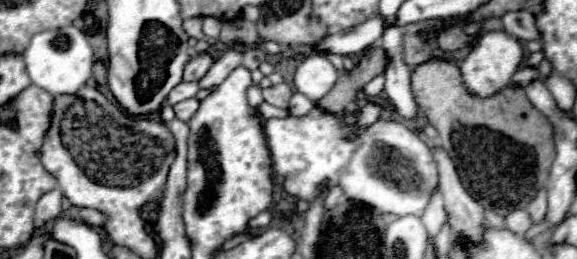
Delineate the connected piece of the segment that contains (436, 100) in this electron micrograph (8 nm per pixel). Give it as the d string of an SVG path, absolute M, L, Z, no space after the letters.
M429 60L411 68L411 90L429 124L437 128L439 144L449 152L457 170L463 172L459 174L463 186L483 208L491 208L505 216L515 208L525 208L535 192L547 184L547 176L555 160L553 128L545 116L531 106L521 86L507 86L491 98L479 98L463 86L461 72L455 64L447 60Z

